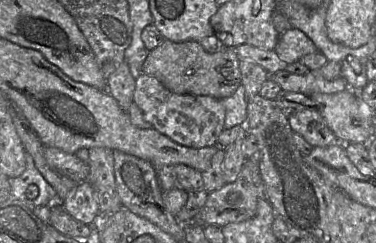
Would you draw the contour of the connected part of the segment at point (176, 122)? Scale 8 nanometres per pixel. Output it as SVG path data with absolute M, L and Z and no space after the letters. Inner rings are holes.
M141 73L136 79L133 102L155 130L188 148L216 146L217 139L224 130L226 111L221 100L210 96L175 94L150 75Z

